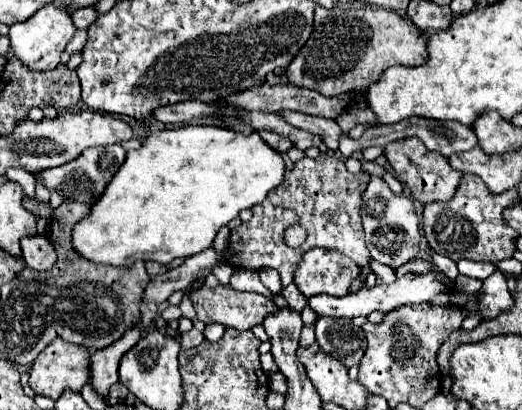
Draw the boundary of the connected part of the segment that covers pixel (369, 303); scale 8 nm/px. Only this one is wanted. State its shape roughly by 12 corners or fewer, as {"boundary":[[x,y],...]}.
{"boundary":[[441,271],[343,297],[309,299],[317,315],[369,317],[423,303],[451,287]]}

